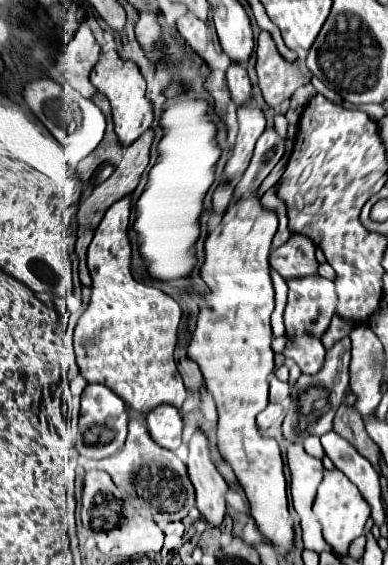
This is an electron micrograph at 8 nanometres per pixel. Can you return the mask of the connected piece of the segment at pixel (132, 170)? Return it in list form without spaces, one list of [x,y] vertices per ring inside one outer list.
[[[109,125],[107,133],[105,133],[105,137],[103,137],[103,141],[101,141],[101,145],[99,145],[89,157],[85,157],[85,159],[79,163],[79,167],[77,167],[79,179],[81,179],[81,181],[89,181],[91,173],[93,173],[101,163],[111,163],[111,165],[115,165],[113,175],[111,175],[107,181],[103,181],[101,185],[97,185],[95,189],[91,189],[91,193],[83,195],[81,201],[79,201],[79,213],[77,213],[79,229],[77,229],[77,247],[75,247],[75,251],[77,251],[77,257],[79,257],[79,275],[81,275],[81,283],[83,283],[83,285],[91,285],[91,277],[89,277],[89,271],[87,271],[87,265],[85,265],[85,253],[87,253],[87,247],[89,247],[91,239],[93,239],[93,233],[95,233],[97,225],[101,223],[105,211],[107,211],[115,201],[119,201],[121,197],[133,193],[133,189],[137,187],[139,177],[141,177],[141,173],[145,171],[145,167],[147,167],[147,163],[149,163],[151,143],[153,143],[153,131],[147,129],[147,131],[137,139],[137,143],[125,147],[125,145],[121,145],[121,143],[115,139],[115,133],[113,133],[113,129],[111,129],[111,125]]]

